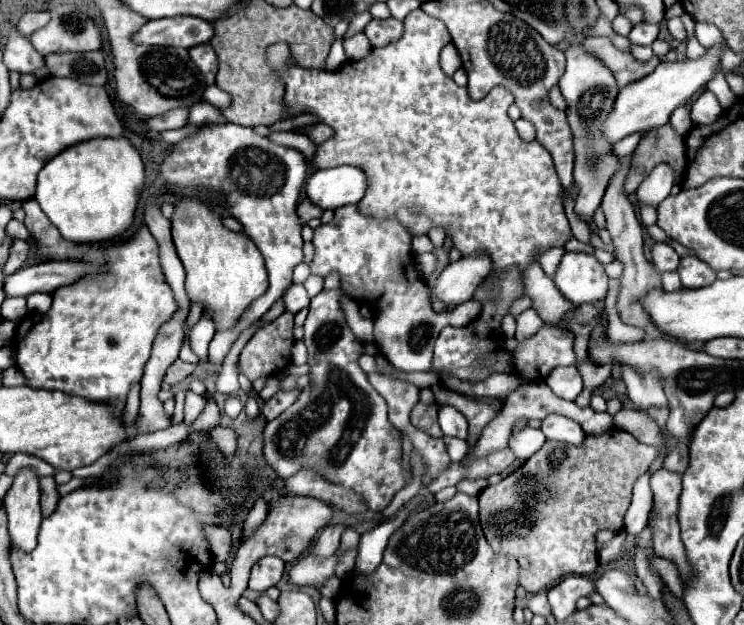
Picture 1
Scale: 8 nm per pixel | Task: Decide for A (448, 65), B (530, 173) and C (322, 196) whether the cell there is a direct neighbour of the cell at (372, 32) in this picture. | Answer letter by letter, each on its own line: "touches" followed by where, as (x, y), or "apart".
A: apart
B: touches (393, 41)
C: apart

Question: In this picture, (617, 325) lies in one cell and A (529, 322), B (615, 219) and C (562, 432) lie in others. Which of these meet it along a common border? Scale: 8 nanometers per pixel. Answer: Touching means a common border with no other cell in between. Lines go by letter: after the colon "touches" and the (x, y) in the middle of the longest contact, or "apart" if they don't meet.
A: apart
B: touches (620, 314)
C: apart

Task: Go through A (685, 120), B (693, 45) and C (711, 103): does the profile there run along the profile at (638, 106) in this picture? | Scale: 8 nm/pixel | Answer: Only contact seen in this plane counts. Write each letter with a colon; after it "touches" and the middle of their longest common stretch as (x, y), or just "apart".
A: touches (675, 109)
B: touches (697, 58)
C: touches (697, 95)

